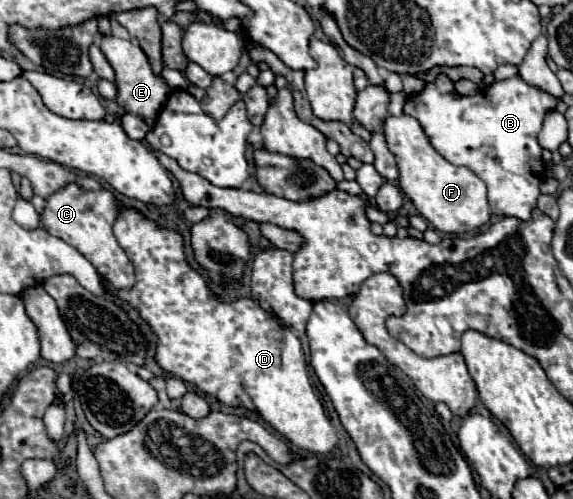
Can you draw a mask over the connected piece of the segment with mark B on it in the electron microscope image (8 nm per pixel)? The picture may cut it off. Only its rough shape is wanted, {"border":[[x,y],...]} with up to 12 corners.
{"border":[[446,74],[404,114],[488,186],[496,216],[530,220],[536,140],[556,98],[520,76],[454,98]]}

